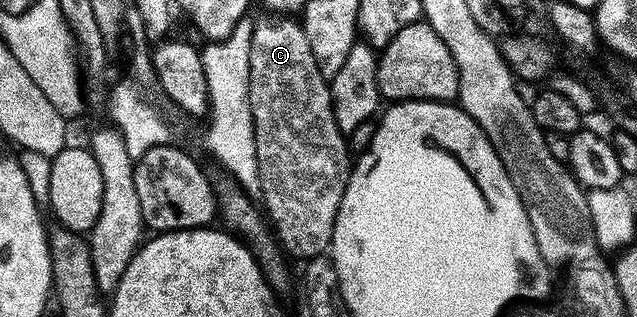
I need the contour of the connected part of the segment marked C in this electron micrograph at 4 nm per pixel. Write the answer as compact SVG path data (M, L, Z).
M283 18L279 21L280 24L261 24L261 22L256 23L252 30L251 36L251 53L249 54L249 64L248 70L246 74L247 85L249 86L249 94L251 95L251 117L253 118L253 122L255 123L255 145L257 146L257 162L259 163L259 188L261 189L261 193L263 192L263 204L262 207L265 209L267 207L266 215L269 217L271 215L271 220L275 223L275 232L279 235L279 240L283 243L283 248L288 252L291 256L303 256L302 258L310 258L312 256L318 256L320 254L326 253L328 249L331 247L331 235L333 234L333 226L335 225L335 219L337 218L337 210L341 206L341 198L345 194L345 190L347 189L347 177L349 175L349 160L347 164L347 156L349 157L349 149L348 149L348 141L345 139L344 133L340 132L339 127L337 126L337 122L335 121L335 107L331 105L331 90L328 84L328 81L324 76L319 72L319 67L317 66L317 62L313 58L313 54L311 53L311 47L309 46L309 42L305 38L305 34L303 33L302 27L298 23L290 24L290 19Z

